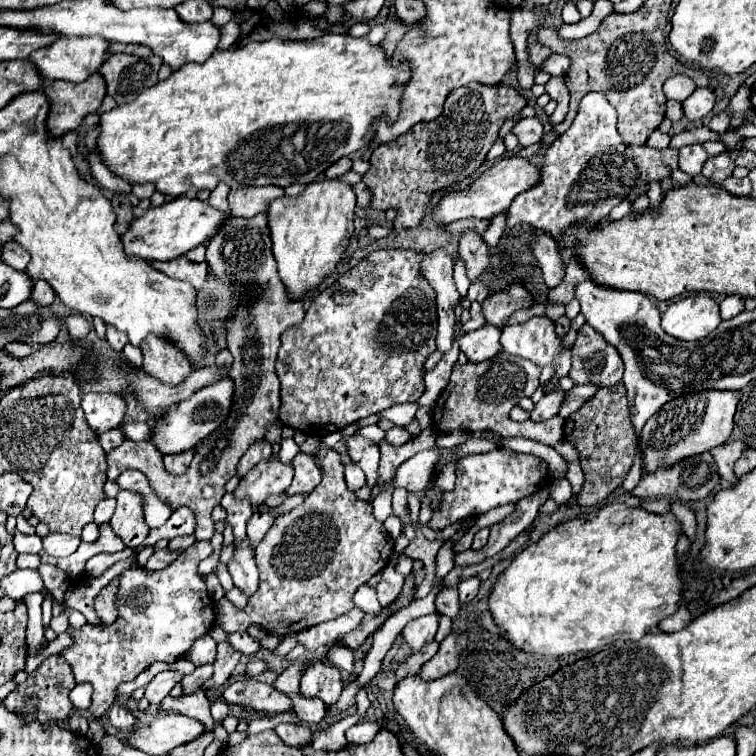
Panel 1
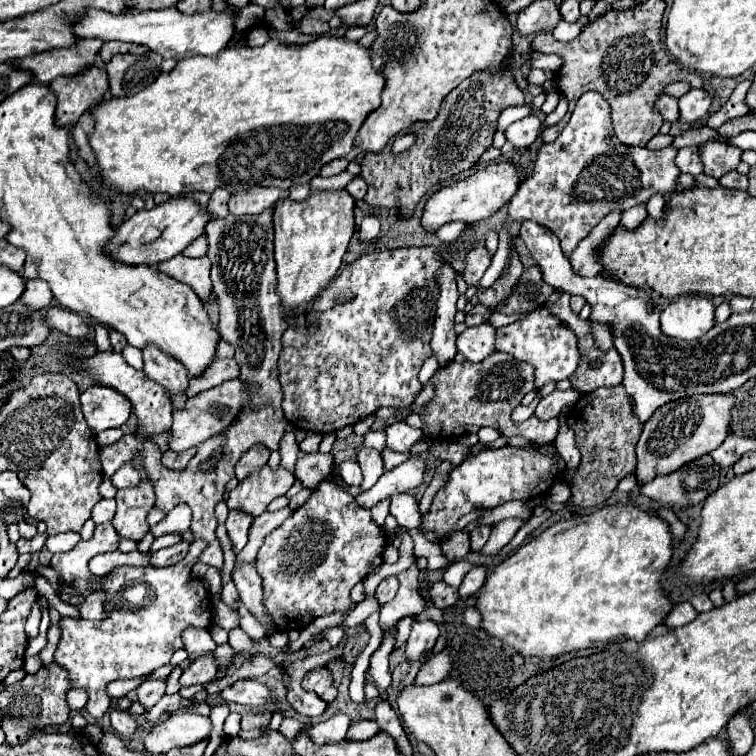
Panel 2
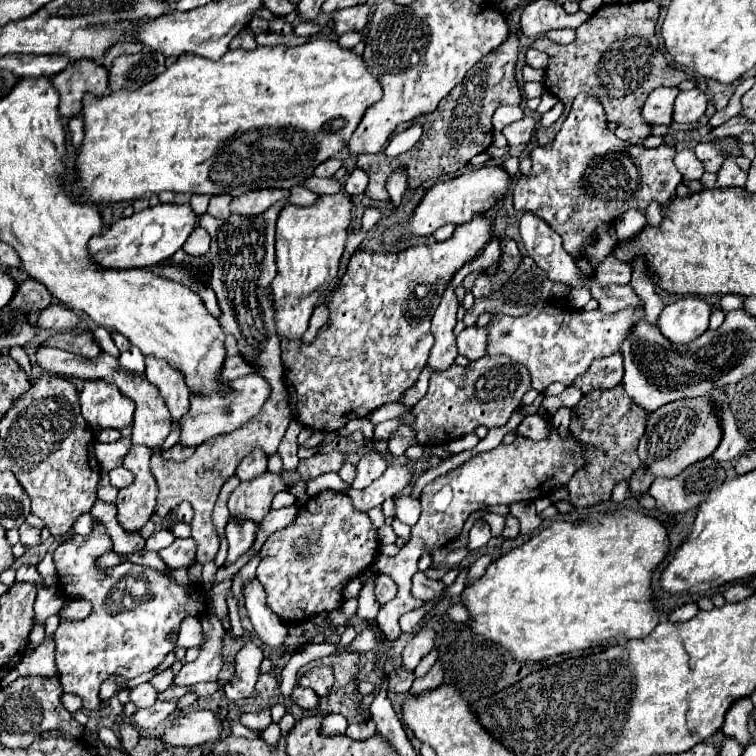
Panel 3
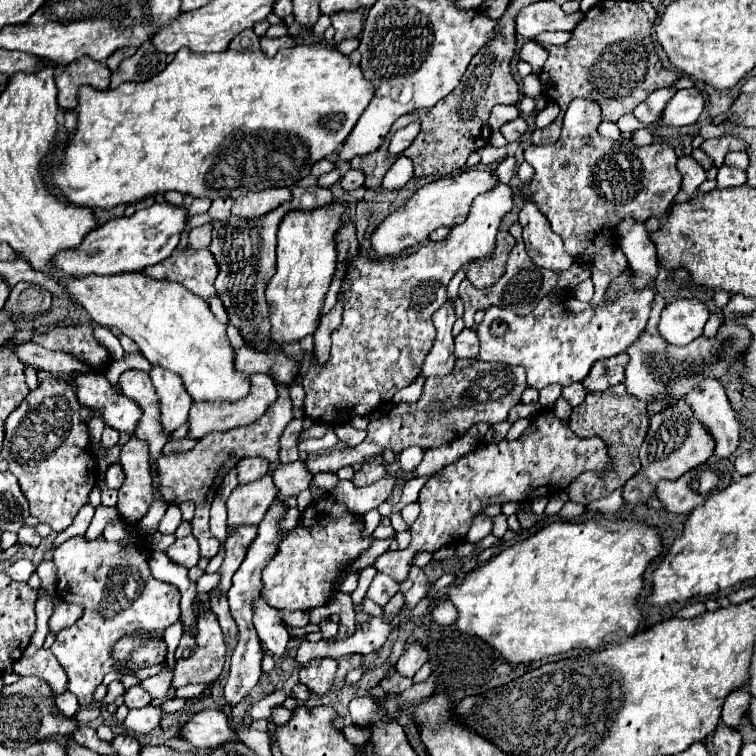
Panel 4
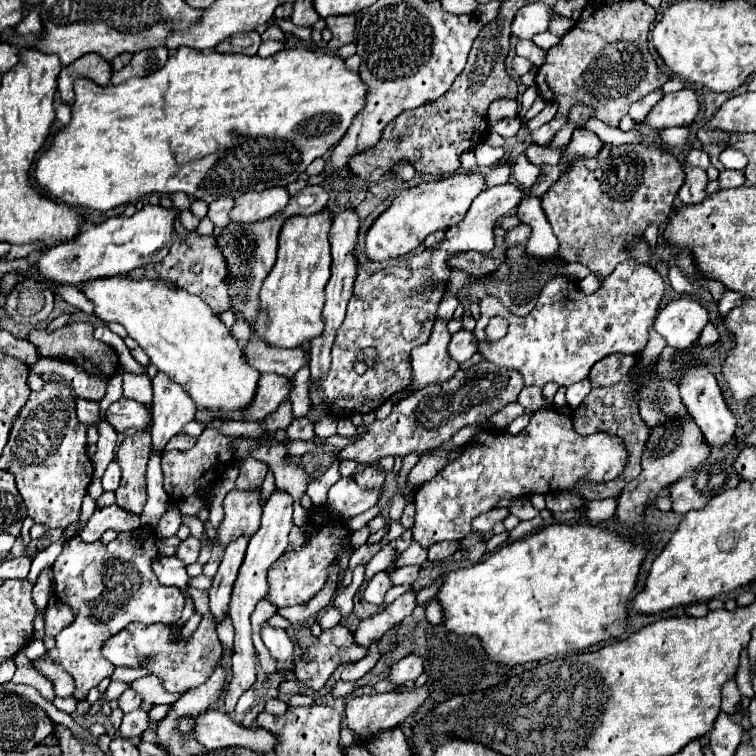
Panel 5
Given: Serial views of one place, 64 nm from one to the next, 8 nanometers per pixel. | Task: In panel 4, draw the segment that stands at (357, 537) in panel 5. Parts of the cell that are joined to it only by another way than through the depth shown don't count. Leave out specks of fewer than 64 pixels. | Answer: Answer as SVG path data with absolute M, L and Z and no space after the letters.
M376 508L370 510L367 514L364 515L364 537L368 537L374 532L376 527L378 527L380 524L380 519L381 515Z

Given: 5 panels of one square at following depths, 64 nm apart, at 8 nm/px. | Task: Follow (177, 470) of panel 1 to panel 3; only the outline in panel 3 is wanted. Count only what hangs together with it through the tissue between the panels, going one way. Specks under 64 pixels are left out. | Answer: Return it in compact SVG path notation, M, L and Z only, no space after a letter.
M176 444L176 446L172 446L170 450L162 452L162 458L164 458L164 460L174 460L174 462L184 462L184 460L188 460L192 454L194 454L194 448L180 448L180 444Z

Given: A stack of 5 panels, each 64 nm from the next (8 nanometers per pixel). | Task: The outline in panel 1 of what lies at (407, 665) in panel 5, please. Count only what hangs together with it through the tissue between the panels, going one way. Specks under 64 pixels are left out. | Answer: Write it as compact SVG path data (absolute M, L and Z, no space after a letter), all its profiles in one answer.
M432 612L428 616L416 618L416 620L412 620L412 622L408 622L404 626L402 636L404 636L404 640L410 644L410 648L414 652L418 652L426 642L434 640L436 630L438 630L438 618L440 618L440 614Z

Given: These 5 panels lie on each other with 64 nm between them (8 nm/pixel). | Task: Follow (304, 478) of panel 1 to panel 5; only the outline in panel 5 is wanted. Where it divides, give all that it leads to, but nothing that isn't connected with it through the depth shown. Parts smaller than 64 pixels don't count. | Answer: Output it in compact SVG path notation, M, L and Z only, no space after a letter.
M480 362L468 370L458 370L450 380L446 382L440 382L440 384L428 384L424 386L422 390L416 392L416 396L408 396L408 398L402 398L400 402L394 404L392 412L388 418L384 420L374 420L364 438L360 438L358 442L342 448L338 452L338 460L356 460L360 464L376 464L380 458L392 454L392 456L406 456L410 452L426 452L426 450L434 450L438 448L440 444L448 442L460 428L464 426L470 426L470 424L478 424L478 422L488 422L496 412L500 412L506 404L510 402L516 402L520 390L524 388L524 380L522 380L522 374L520 372L514 372L510 368L500 368L492 362Z

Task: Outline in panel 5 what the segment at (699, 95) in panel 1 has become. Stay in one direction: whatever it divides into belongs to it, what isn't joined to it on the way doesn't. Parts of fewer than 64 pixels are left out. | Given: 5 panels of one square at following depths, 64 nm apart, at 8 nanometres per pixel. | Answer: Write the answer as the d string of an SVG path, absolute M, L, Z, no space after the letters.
M684 88L674 94L666 94L664 102L660 102L650 114L646 124L652 128L672 128L672 126L684 126L692 124L696 114L700 112L698 94L694 88Z

